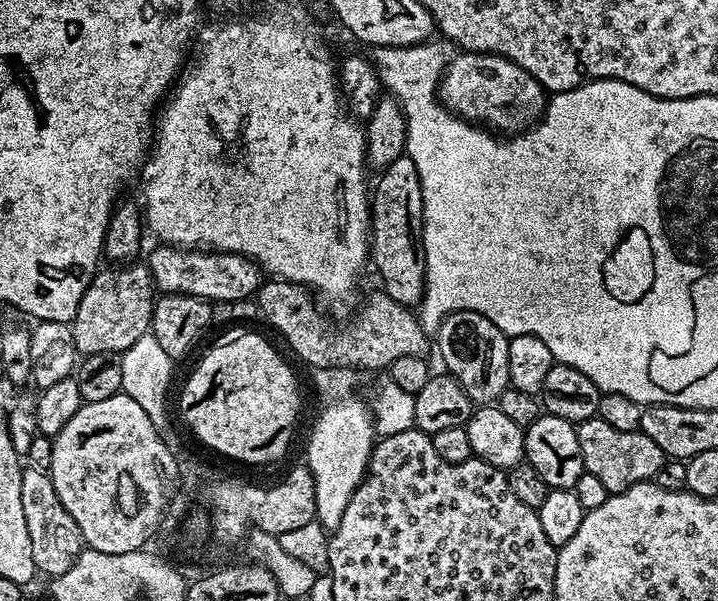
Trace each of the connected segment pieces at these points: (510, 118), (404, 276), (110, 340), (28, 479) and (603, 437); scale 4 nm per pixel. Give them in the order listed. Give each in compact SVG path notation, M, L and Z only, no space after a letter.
M461 51L456 55L460 56L447 61L438 85L438 97L444 108L504 138L519 136L540 123L546 111L546 90L526 70L505 56L490 52Z
M405 154L394 158L379 176L370 200L370 264L376 267L387 296L416 306L424 296L424 207L418 166Z
M147 263L106 268L92 277L86 294L82 294L82 302L78 302L76 317L70 321L73 342L81 357L107 352L123 354L138 338L149 335L152 326L154 285Z
M31 466L25 467L22 476L21 501L37 571L43 575L48 574L50 578L61 576L70 570L80 557L84 550L84 543L77 522L70 517L70 512L58 498L51 475L34 470Z
M599 418L584 420L576 430L578 446L582 446L584 471L594 474L610 494L624 492L630 486L651 481L662 470L665 454L646 434L639 430L626 433L616 430Z

